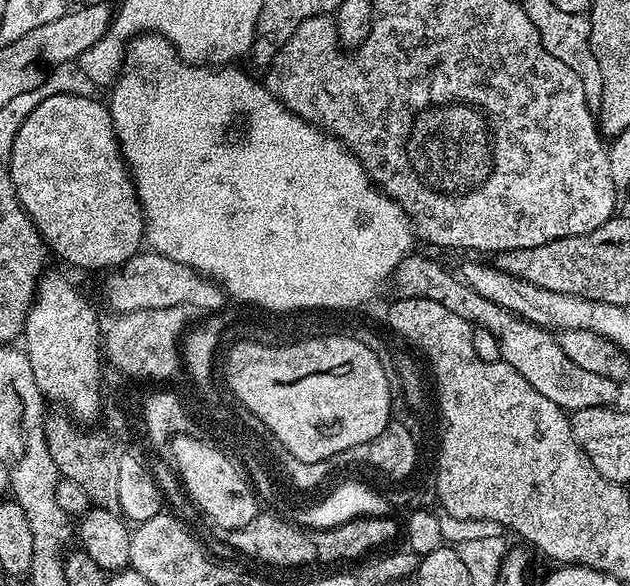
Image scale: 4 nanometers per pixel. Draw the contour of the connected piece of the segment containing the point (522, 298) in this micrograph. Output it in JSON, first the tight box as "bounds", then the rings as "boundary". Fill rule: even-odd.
{"bounds":[461,264,603,333],"boundary":[[[467,264],[463,268],[463,272],[461,271],[461,276],[466,283],[471,285],[473,290],[477,290],[477,294],[499,304],[502,308],[507,308],[508,311],[515,313],[523,320],[530,321],[538,328],[548,330],[559,328],[558,330],[582,330],[598,333],[602,331],[601,312],[603,312],[603,308],[597,301],[542,289],[541,286],[535,286],[531,282],[511,277],[494,266],[487,268],[483,264]]]}

